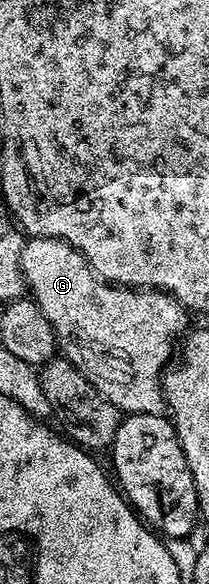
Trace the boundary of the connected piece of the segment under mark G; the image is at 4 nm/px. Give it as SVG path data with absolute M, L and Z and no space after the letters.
M28 237L22 247L20 266L27 292L42 311L42 315L46 315L46 319L50 321L62 356L75 369L86 374L88 382L102 396L110 399L110 403L114 403L121 414L163 414L166 406L162 378L164 370L169 368L173 360L172 344L175 343L176 336L178 341L180 329L189 328L189 310L169 293L162 293L158 289L130 289L108 284L103 277L96 276L92 264L73 245L53 237Z

